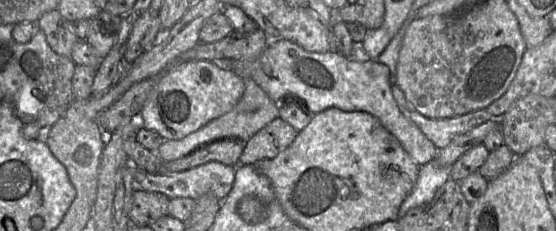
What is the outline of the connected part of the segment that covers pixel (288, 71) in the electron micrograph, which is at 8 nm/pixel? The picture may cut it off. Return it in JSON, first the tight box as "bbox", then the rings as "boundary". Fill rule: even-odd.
{"bbox":[232,39,439,167],"boundary":[[[279,39],[270,40],[264,52],[254,61],[234,60],[232,71],[244,80],[255,81],[278,104],[291,98],[302,102],[311,114],[334,107],[373,115],[397,138],[419,167],[437,156],[439,149],[399,110],[391,91],[389,68],[376,60],[345,57],[338,51],[311,52],[289,40]]]}

